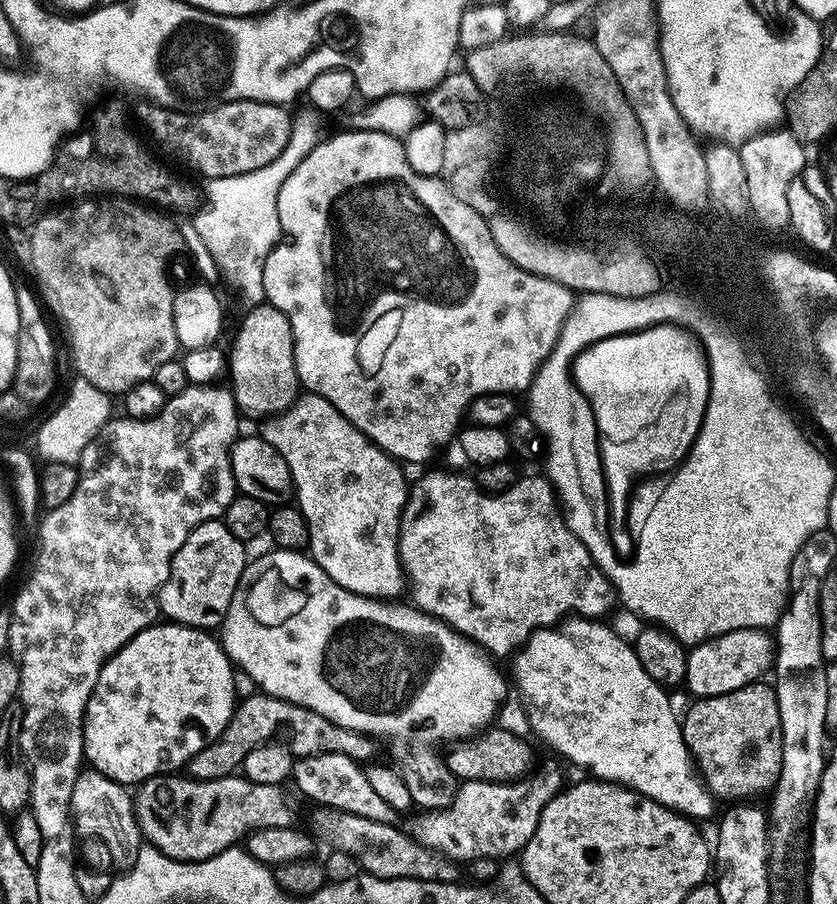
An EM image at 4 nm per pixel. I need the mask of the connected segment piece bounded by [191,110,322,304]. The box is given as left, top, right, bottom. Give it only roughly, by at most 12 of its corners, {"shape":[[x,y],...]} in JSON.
{"shape":[[292,116],[262,170],[208,180],[191,217],[219,271],[252,304],[281,238],[282,182],[322,139]]}

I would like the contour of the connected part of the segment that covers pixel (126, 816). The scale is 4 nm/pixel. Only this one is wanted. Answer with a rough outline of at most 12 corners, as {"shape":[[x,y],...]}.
{"shape":[[94,767],[74,782],[77,829],[117,869],[142,846],[133,793]]}

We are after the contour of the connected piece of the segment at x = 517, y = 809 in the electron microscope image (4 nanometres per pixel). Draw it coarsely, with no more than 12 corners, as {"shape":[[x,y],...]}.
{"shape":[[556,764],[466,780],[414,835],[457,862],[515,857],[565,787]]}

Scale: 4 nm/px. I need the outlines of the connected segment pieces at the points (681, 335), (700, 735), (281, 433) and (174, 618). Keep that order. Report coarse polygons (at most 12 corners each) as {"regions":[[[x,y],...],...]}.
{"regions":[[[655,324],[572,361],[604,467],[608,535],[675,469],[708,409],[706,349]],[[776,689],[693,699],[684,741],[713,797],[740,802],[782,766]],[[321,396],[265,419],[306,548],[338,586],[403,588],[405,469]],[[203,520],[174,554],[158,608],[216,630],[244,573],[245,541]]]}

